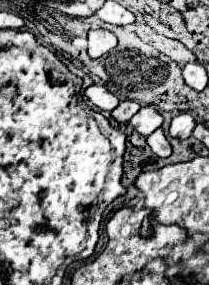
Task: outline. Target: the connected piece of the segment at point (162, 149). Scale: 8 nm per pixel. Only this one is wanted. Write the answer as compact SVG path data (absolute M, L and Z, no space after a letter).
M156 129L152 135L148 135L146 141L148 141L150 149L152 149L158 157L170 157L172 145L168 143L168 139L166 139L166 135L164 135L162 129Z

